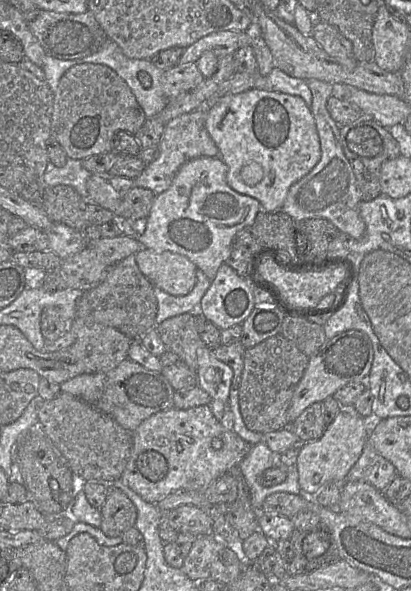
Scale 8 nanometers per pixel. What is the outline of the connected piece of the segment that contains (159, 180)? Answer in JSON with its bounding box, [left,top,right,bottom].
[133,107,219,194]

